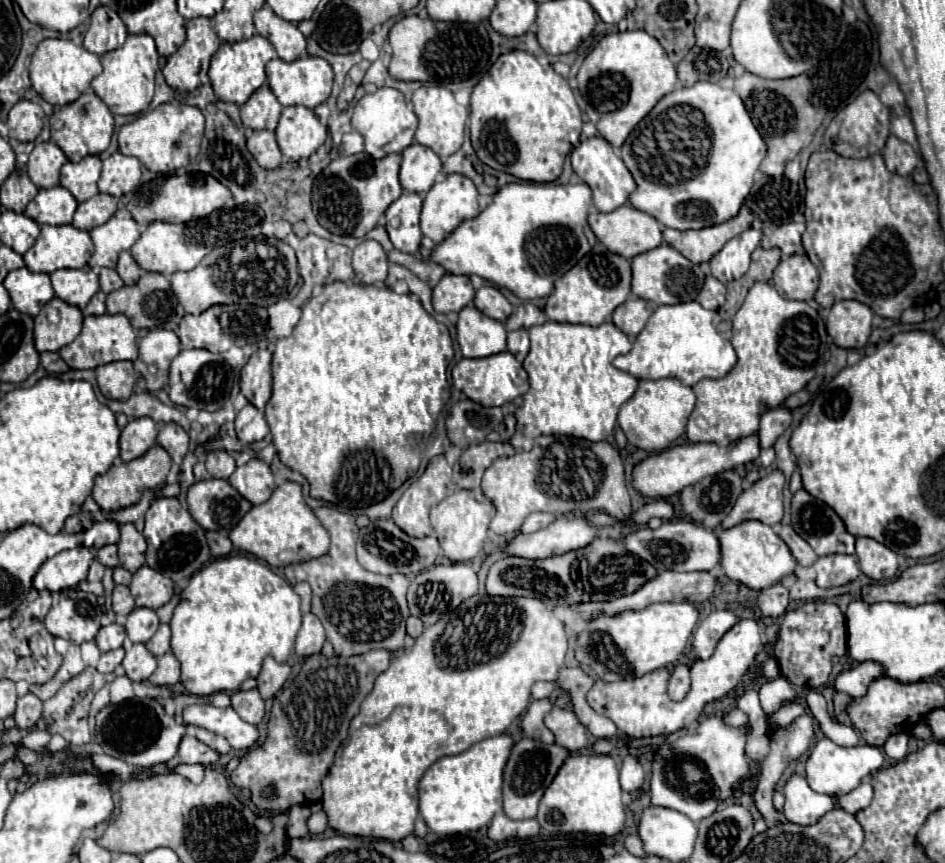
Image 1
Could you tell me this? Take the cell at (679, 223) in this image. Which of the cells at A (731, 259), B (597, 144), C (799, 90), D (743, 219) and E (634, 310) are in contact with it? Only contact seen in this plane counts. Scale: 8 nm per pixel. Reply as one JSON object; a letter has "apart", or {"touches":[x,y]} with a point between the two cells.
{"A":"apart","B":{"touches":[629,173]},"C":{"touches":[753,124]},"D":{"touches":[720,223]},"E":"apart"}

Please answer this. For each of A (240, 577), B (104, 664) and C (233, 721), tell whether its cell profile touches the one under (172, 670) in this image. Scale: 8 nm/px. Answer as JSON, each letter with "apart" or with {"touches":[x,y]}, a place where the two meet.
{"A":{"touches":[179,663]},"B":"apart","C":"apart"}

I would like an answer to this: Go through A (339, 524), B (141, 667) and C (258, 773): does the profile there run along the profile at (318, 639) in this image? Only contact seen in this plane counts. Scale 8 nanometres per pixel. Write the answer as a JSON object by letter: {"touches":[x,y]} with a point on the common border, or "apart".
{"A":{"touches":[321,624]},"B":"apart","C":{"touches":[311,655]}}

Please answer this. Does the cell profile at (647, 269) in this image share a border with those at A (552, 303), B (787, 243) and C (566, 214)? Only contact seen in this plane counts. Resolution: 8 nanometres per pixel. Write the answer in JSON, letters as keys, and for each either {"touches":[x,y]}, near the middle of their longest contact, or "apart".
{"A":{"touches":[631,277]},"B":"apart","C":"apart"}

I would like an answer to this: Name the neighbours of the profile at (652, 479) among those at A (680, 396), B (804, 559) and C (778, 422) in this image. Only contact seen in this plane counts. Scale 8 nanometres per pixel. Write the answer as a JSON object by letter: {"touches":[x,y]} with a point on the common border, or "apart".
{"A":{"touches":[664,449]},"B":"apart","C":{"touches":[758,441]}}

